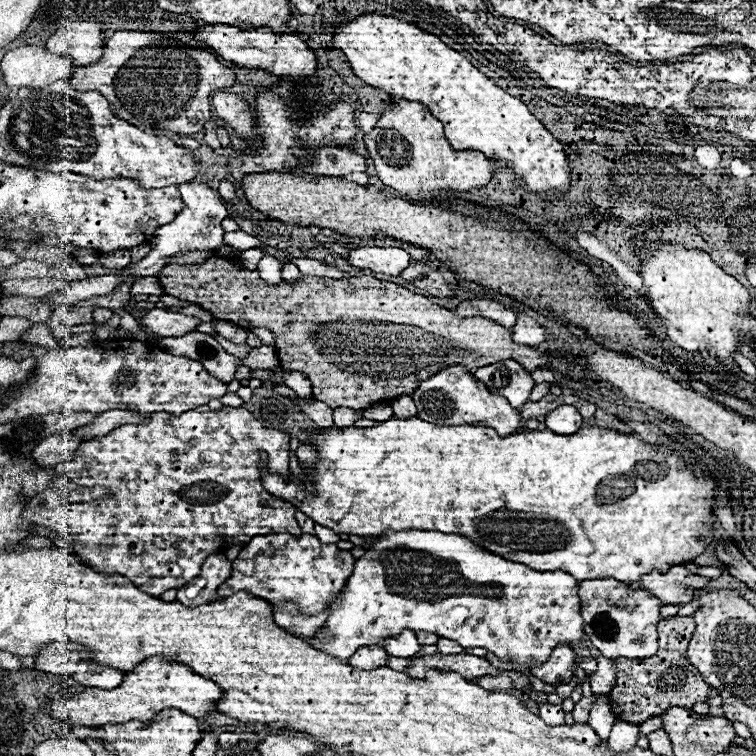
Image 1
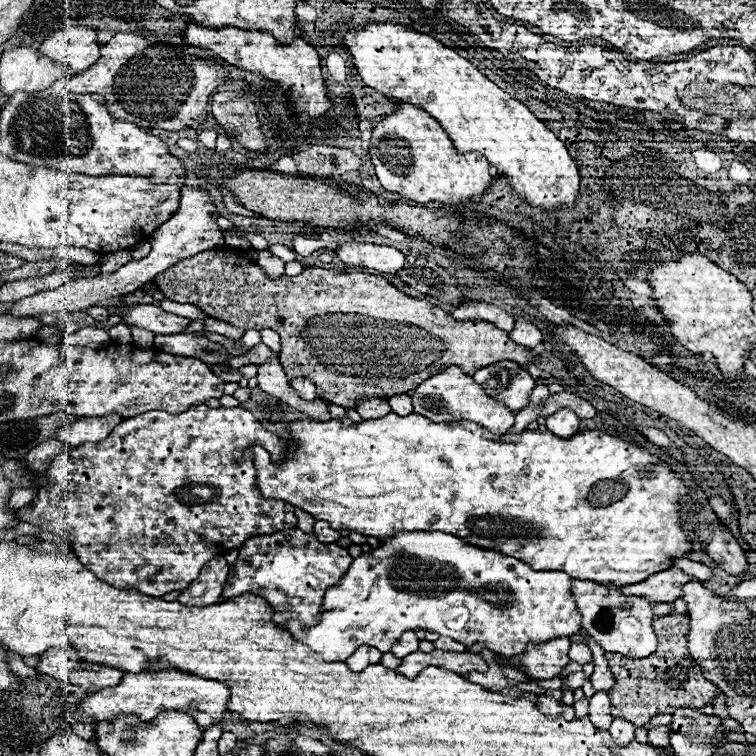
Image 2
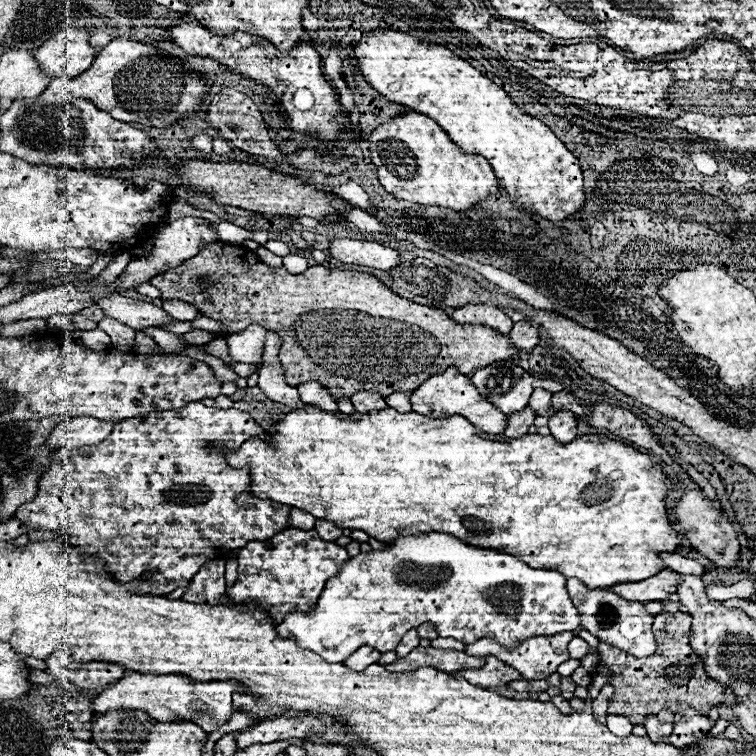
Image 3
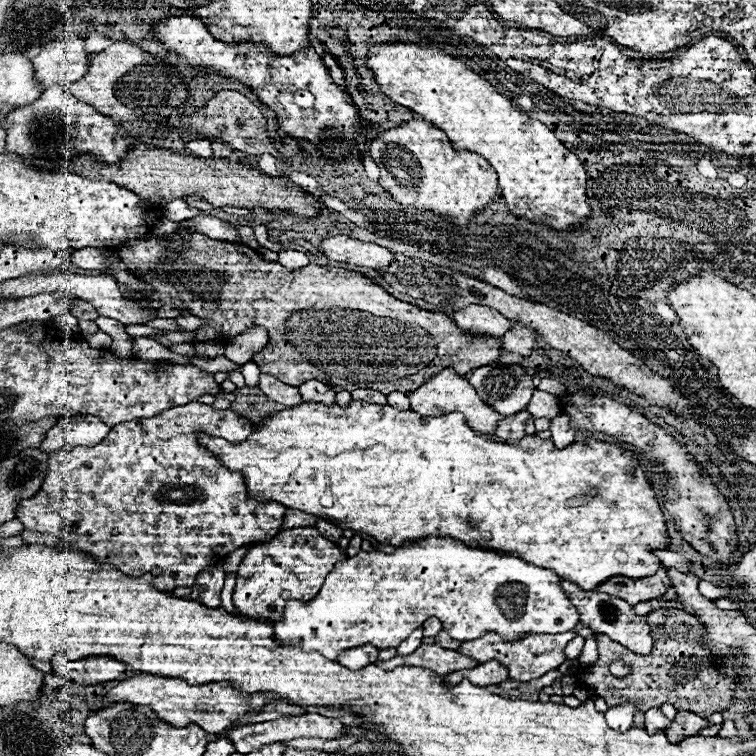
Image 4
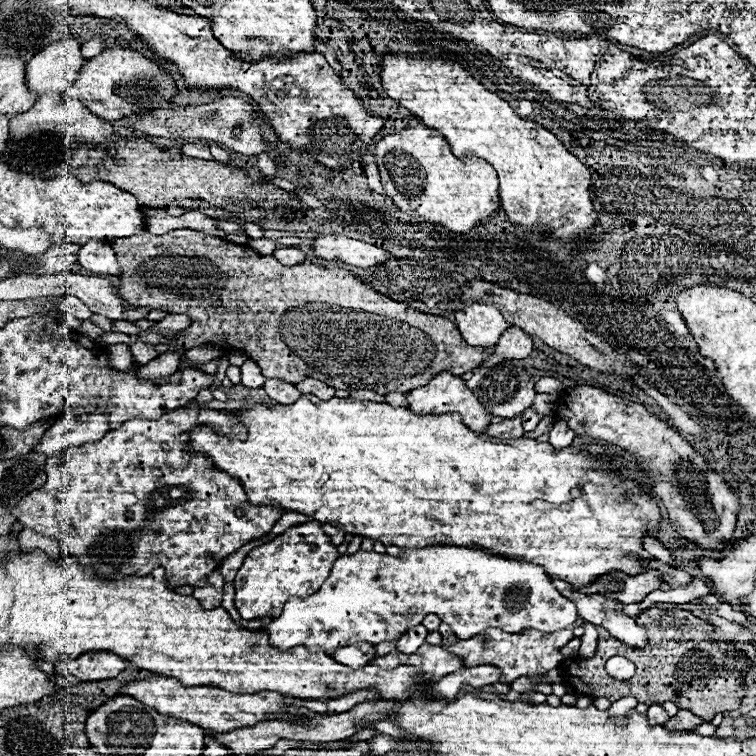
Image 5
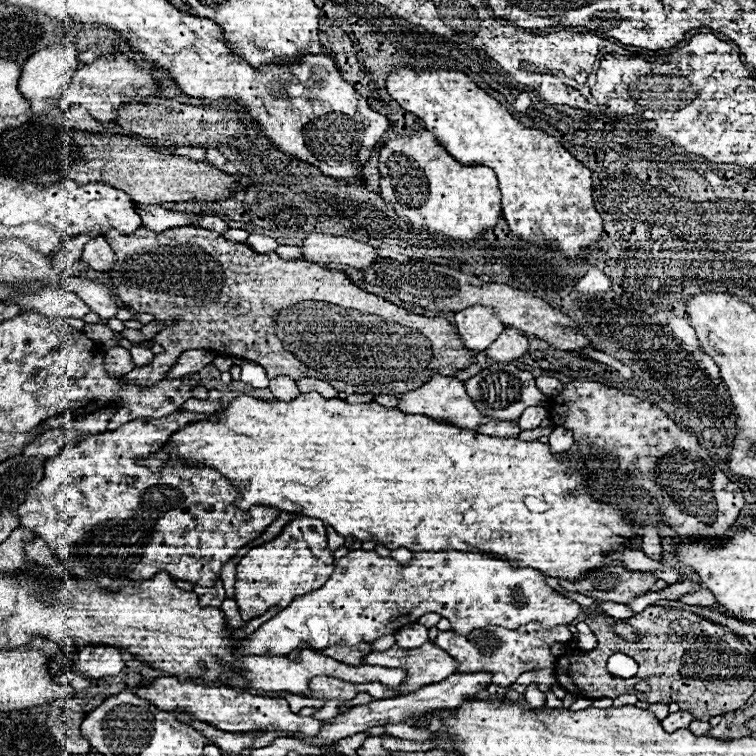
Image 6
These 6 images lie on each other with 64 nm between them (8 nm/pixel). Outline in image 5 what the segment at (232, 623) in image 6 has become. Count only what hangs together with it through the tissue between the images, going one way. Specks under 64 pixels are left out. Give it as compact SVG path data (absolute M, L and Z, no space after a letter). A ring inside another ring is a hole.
M233 582L224 584L224 600L222 600L222 606L228 610L228 614L232 616L232 620L234 620L234 622L240 622L240 620L242 620L242 618L240 618L240 614L238 614L238 610L236 610L236 606L234 606Z

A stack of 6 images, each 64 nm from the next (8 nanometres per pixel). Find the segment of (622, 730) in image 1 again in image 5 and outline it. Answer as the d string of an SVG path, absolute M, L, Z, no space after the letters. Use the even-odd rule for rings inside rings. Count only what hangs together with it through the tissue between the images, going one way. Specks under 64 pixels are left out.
M624 696L624 698L616 700L616 702L612 702L612 706L610 706L612 718L616 718L616 720L622 722L624 716L626 716L632 708L636 708L636 704L638 704L638 700L636 700L634 696Z

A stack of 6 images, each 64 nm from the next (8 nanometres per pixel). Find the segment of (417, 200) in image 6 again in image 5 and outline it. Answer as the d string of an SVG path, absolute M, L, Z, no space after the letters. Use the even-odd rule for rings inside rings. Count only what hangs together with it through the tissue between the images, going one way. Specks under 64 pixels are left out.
M424 124L384 136L372 152L380 168L384 194L394 200L398 210L410 216L418 212L426 222L438 224L448 232L468 234L500 210L496 170L484 160L456 160L440 132L424 128Z

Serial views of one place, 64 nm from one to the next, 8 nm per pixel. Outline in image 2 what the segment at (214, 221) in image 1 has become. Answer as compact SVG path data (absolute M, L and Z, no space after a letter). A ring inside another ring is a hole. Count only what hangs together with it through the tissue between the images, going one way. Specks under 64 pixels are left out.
M182 186L180 208L168 222L164 222L162 226L158 226L152 232L152 238L150 238L152 250L146 258L142 258L138 262L128 262L128 264L124 264L124 268L120 268L114 274L98 274L94 278L74 278L74 280L70 280L68 284L64 284L56 290L46 290L46 292L38 292L34 296L22 298L22 300L12 304L10 312L6 316L36 318L36 316L54 314L54 312L60 312L60 310L78 312L78 310L86 310L90 306L96 306L102 300L134 292L134 290L142 288L142 284L150 282L158 274L162 274L168 268L172 268L174 264L178 264L180 260L194 256L196 252L204 252L204 248L222 248L222 244L224 244L222 230L212 220L212 216L218 216L218 214L216 214L216 208L214 208L208 192L196 190L196 188L190 188L190 186Z

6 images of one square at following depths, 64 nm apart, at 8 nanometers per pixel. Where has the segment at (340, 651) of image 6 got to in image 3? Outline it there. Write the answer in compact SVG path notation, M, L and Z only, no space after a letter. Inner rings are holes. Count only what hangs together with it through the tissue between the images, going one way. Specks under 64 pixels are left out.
M360 646L354 654L350 654L350 656L344 660L344 666L352 668L352 670L364 670L368 664L378 662L378 658L380 658L380 652L376 652L376 648Z

